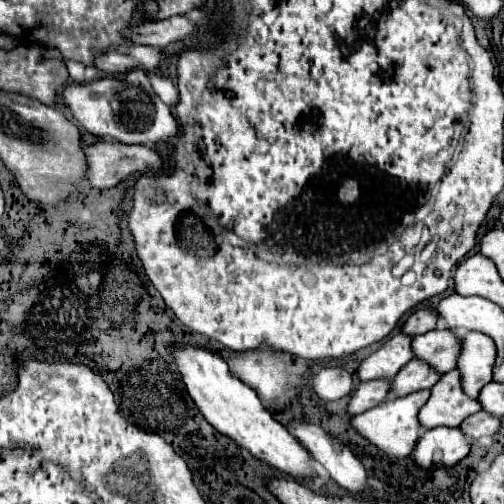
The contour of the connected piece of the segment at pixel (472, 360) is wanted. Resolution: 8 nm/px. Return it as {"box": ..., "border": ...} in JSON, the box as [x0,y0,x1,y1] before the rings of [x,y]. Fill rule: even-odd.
{"box":[456,333,496,399],"border":[[[466,333],[460,345],[462,349],[456,359],[456,367],[460,371],[462,391],[466,391],[470,399],[476,399],[480,389],[492,381],[496,347],[484,333]]]}

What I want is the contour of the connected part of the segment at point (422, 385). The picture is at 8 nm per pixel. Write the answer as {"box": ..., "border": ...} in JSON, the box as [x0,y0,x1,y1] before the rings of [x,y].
{"box":[390,359,440,397],"border":[[[412,359],[390,381],[390,395],[404,397],[404,395],[410,395],[414,391],[430,389],[430,387],[434,387],[434,383],[438,379],[440,379],[440,375],[434,369],[430,369],[424,361]]]}

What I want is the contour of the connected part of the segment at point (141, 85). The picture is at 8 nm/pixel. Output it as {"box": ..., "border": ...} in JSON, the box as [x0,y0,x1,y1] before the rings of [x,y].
{"box":[62,71,180,145],"border":[[[128,71],[120,79],[104,77],[94,83],[72,83],[64,89],[62,101],[72,109],[78,125],[98,137],[108,135],[122,143],[138,143],[138,145],[156,145],[160,141],[168,141],[178,135],[180,123],[170,111],[170,107],[154,93],[148,75],[138,71]]]}

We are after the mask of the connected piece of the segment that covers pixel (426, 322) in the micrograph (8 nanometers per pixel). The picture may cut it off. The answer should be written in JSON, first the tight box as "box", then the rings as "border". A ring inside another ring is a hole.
{"box":[402,307,438,337],"border":[[[422,307],[422,309],[416,309],[408,315],[408,319],[402,327],[402,333],[414,337],[414,335],[422,335],[422,333],[436,329],[436,325],[438,325],[438,315],[434,313],[434,309]]]}

